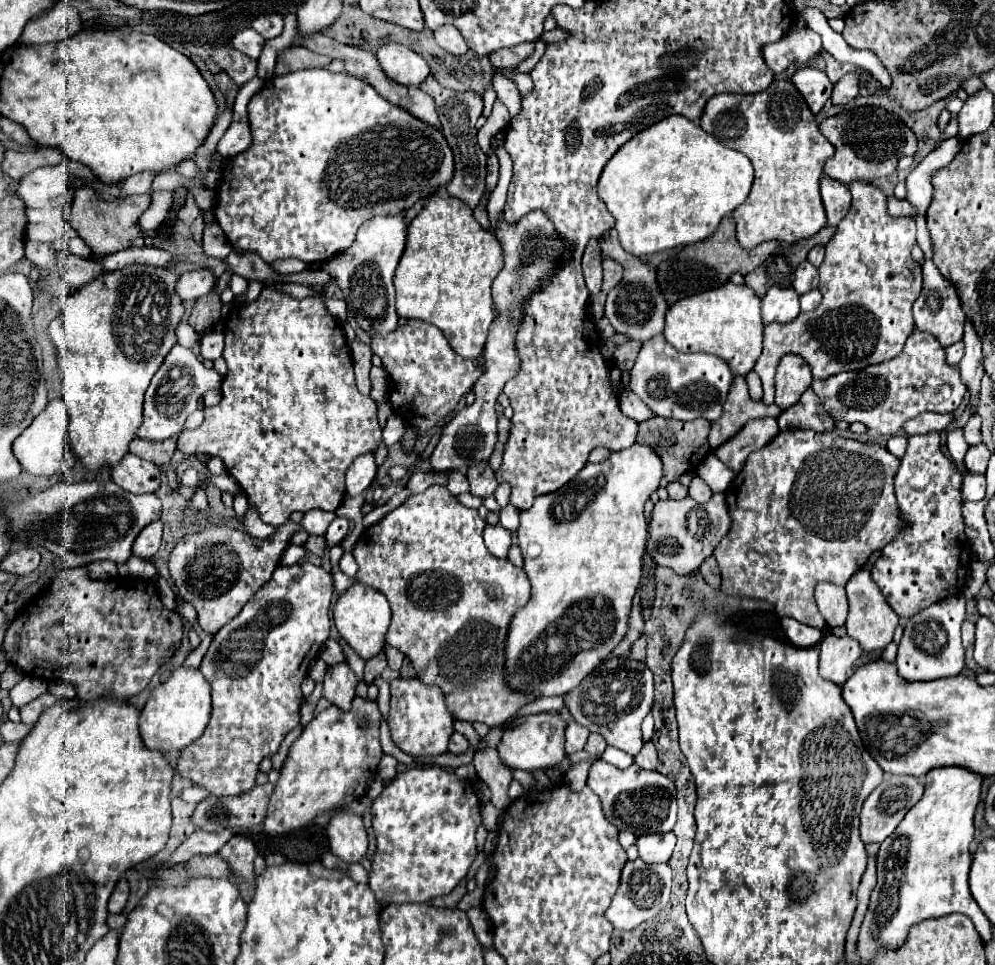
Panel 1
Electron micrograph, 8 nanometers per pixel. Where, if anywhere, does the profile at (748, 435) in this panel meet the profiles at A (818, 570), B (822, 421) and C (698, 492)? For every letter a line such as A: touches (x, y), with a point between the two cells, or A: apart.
A: touches (758, 450)
B: touches (777, 424)
C: apart

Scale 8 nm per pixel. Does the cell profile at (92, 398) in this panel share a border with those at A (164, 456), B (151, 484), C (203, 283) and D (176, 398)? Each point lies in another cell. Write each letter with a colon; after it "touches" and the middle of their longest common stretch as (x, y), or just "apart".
A: touches (129, 443)
B: touches (119, 461)
C: touches (176, 289)
D: touches (149, 385)

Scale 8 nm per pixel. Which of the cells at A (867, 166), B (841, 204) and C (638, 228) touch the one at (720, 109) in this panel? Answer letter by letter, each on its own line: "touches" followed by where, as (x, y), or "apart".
A: touches (831, 144)
B: touches (822, 202)
C: touches (736, 151)

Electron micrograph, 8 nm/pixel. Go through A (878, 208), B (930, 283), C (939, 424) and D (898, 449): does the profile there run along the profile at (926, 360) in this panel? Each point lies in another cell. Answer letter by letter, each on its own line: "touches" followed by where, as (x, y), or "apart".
A: touches (869, 365)
B: touches (932, 335)
C: touches (925, 412)
D: touches (894, 434)

